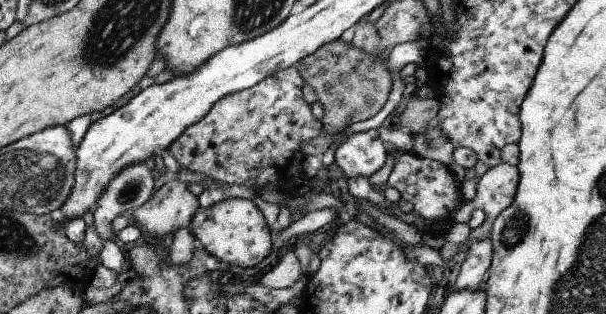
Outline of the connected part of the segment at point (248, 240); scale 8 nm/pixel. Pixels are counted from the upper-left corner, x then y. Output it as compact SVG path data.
M228 198L204 209L198 208L188 229L196 244L225 266L254 267L270 253L272 247L271 229L266 226L256 205L245 198Z

